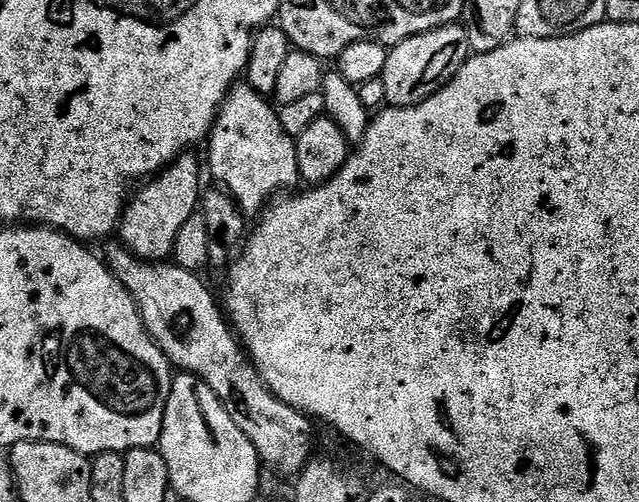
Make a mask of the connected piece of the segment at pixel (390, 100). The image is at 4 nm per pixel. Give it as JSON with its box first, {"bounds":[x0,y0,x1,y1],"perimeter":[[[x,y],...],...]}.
{"bounds":[378,25,473,107],"perimeter":[[[449,25],[418,33],[391,48],[386,57],[385,69],[378,78],[384,86],[384,103],[389,107],[413,107],[438,93],[466,65],[473,54],[467,26]]]}

